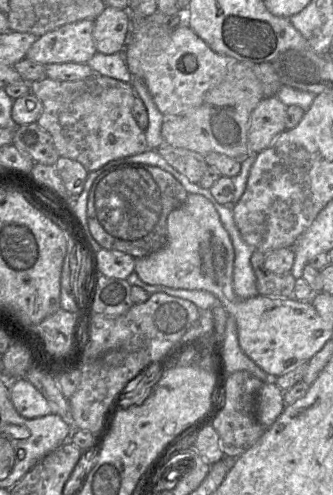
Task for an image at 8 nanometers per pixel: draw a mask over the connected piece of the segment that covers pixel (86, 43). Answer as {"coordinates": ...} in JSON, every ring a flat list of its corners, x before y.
{"coordinates":[[94,20,63,25,38,37,25,58,42,65,87,63,97,53,93,29]]}

